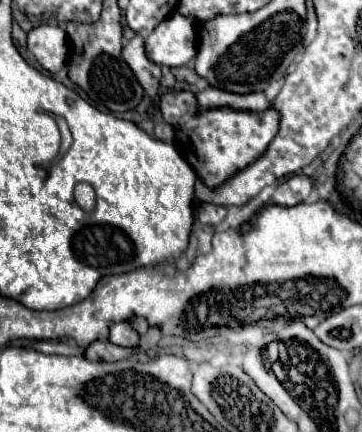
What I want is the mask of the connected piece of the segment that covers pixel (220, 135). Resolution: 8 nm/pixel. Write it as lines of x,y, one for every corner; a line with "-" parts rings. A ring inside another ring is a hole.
167,91
159,99
163,121
175,129
175,147
195,169
209,189
221,187
233,175
255,163
279,133
279,111
269,107
263,113
235,111
231,107
201,109
191,91

